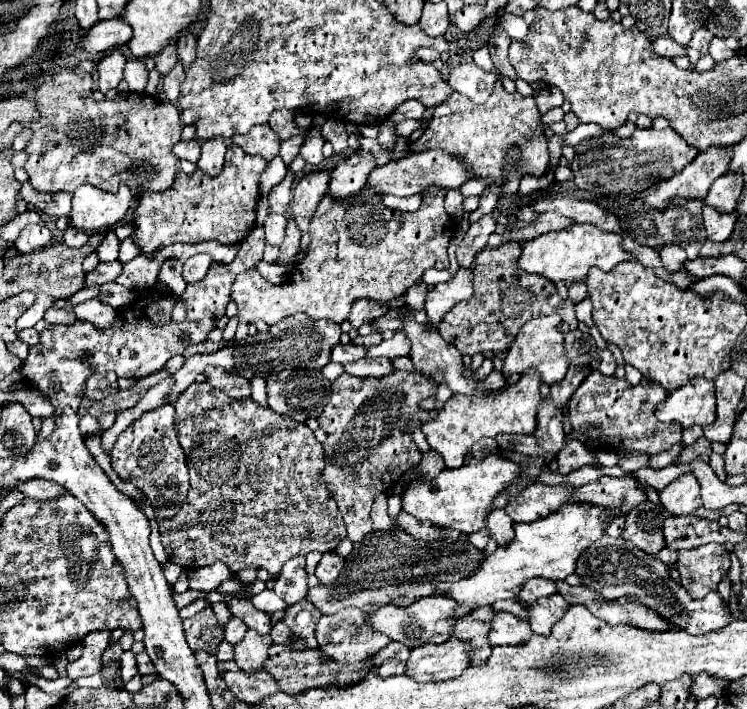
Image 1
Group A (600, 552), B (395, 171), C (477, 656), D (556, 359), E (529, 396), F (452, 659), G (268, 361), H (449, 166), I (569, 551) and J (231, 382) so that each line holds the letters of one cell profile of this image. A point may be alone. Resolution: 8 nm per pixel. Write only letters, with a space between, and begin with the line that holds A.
A
B H
C
D
E
F
G
I
J

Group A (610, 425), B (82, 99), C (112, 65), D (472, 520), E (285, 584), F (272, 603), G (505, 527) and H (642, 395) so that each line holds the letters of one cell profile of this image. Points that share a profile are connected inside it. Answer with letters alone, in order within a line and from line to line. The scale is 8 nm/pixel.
A H
B
C
D
E
F
G

